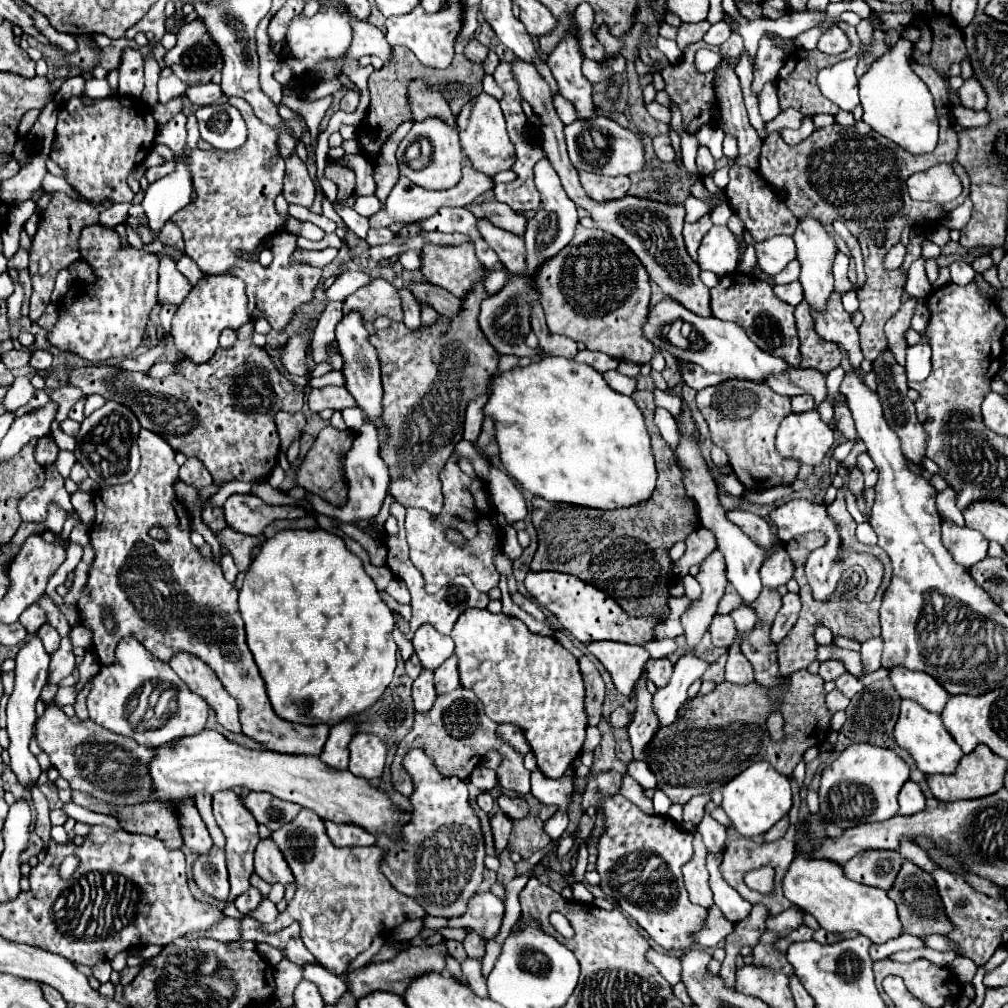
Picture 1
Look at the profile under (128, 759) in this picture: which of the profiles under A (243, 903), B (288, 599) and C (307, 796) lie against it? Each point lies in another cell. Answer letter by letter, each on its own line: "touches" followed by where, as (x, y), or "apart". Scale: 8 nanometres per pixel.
A: apart
B: apart
C: touches (149, 773)

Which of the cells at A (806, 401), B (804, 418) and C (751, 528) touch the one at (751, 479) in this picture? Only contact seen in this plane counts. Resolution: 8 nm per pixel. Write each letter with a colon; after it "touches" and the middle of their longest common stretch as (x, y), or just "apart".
A: touches (790, 405)
B: touches (776, 446)
C: apart

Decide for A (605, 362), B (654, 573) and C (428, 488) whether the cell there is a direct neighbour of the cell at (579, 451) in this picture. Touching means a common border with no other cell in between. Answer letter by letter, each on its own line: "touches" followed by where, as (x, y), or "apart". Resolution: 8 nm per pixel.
A: touches (588, 365)
B: touches (617, 507)
C: touches (491, 381)

